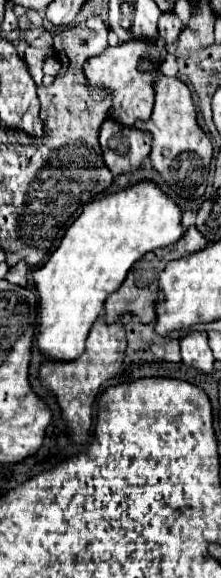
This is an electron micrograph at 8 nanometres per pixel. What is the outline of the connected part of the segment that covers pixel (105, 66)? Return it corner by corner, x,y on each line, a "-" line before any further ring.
131,39
131,41
111,45
101,55
95,55
85,61
83,69
87,73
87,81
91,85
111,89
113,93
113,105
109,109
109,117
117,119
123,125
133,125
137,119
147,121
155,101
153,81
161,75
159,63
166,55
166,47
161,47
158,43

